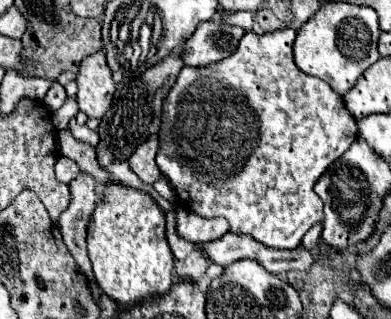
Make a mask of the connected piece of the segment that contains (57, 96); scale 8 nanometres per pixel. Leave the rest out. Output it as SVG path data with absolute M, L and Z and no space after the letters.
M54 82L43 99L43 104L47 106L49 111L53 112L59 109L65 103L66 99L67 94L64 87L58 82Z

